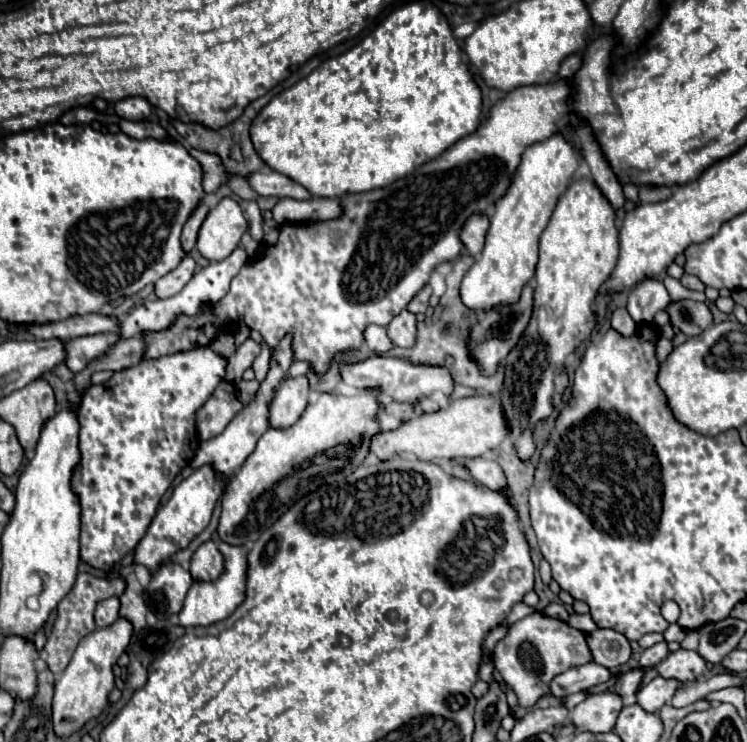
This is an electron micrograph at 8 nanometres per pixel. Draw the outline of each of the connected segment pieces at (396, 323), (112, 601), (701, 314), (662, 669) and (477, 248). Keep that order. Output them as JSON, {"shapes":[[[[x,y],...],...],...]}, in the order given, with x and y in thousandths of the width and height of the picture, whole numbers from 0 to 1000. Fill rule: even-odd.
{"shapes":[[[[539,416],[539,422],[529,425],[523,430],[523,435],[518,438],[518,451],[529,465],[550,468],[556,462],[556,449],[558,449],[556,438],[558,438],[556,425],[548,422],[545,416]]],[[[146,805],[141,810],[135,810],[127,821],[127,840],[130,845],[143,845],[149,840],[154,840],[159,834],[159,807],[157,805]]],[[[917,403],[909,408],[898,408],[893,411],[893,422],[898,425],[898,435],[925,454],[941,449],[946,441],[954,438],[954,425],[949,414],[936,406]]],[[[906,875],[893,883],[880,896],[880,904],[890,915],[906,915],[906,918],[930,918],[944,910],[946,896],[944,888],[933,877],[920,877],[920,875]]],[[[633,287],[617,306],[614,322],[622,330],[622,338],[633,346],[639,346],[649,327],[649,314],[655,309],[655,295],[649,287]]]]}

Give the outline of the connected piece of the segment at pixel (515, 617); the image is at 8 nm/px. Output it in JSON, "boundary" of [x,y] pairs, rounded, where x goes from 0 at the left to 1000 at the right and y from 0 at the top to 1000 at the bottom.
{"boundary":[[[692,813],[687,817],[681,829],[673,836],[673,840],[671,840],[671,842],[679,842],[679,845],[681,845],[691,837],[695,837],[703,830],[718,823],[719,822],[716,821],[716,818],[711,818],[700,813]]]}

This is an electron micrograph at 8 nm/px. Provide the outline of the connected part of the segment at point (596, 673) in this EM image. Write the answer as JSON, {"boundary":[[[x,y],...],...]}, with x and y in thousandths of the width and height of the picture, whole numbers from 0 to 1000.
{"boundary":[[[786,894],[786,896],[778,896],[778,899],[767,899],[751,910],[746,910],[740,918],[738,918],[738,937],[751,942],[756,937],[764,937],[764,934],[772,934],[772,931],[780,931],[786,926],[794,926],[794,923],[805,923],[805,920],[813,920],[815,915],[821,912],[821,907],[807,899],[807,896],[799,896],[799,894]]]}

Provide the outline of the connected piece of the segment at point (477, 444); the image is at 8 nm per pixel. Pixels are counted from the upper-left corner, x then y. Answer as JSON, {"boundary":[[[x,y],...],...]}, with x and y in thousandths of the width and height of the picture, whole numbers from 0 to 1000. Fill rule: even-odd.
{"boundary":[[[639,532],[604,540],[596,551],[574,559],[553,562],[531,581],[515,581],[499,589],[497,613],[510,621],[529,616],[537,608],[558,613],[564,621],[596,621],[612,616],[639,616],[668,602],[684,584],[671,540],[660,532]]]}

